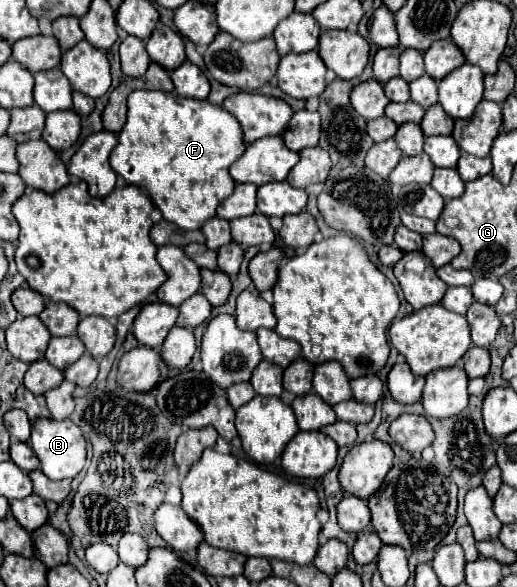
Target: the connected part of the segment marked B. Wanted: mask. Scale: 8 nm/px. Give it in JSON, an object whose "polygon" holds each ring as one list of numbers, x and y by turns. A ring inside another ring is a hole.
{"polygon":[[38,419,32,427,32,449,36,457,40,459,40,469,48,479,60,481,60,479,74,479,84,463,86,463,86,439,78,425,74,425,70,419,56,421,56,419]]}

